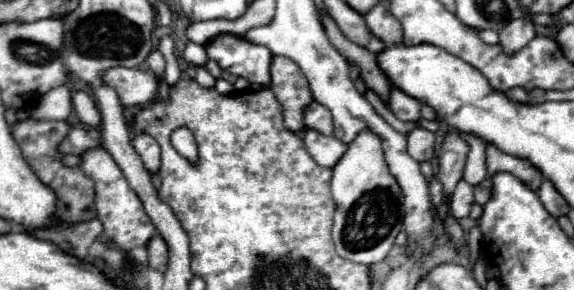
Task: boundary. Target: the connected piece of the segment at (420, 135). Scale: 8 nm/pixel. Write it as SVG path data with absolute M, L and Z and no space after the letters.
M417 127L411 133L407 133L407 151L419 163L431 157L433 143L435 143L435 135L431 131L427 131L427 129Z

